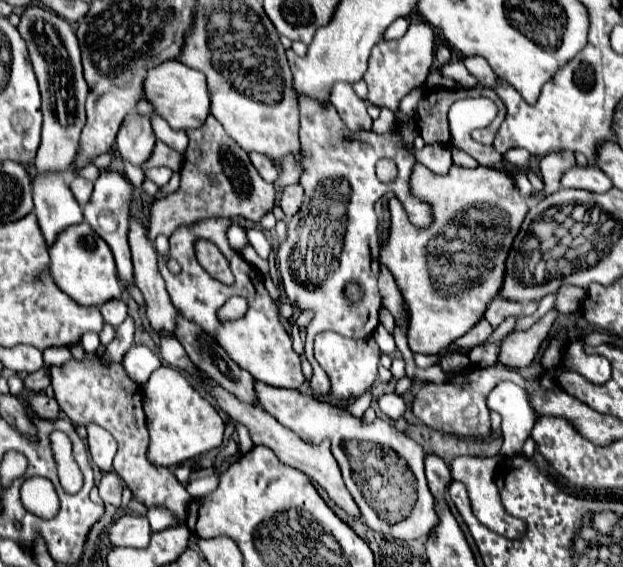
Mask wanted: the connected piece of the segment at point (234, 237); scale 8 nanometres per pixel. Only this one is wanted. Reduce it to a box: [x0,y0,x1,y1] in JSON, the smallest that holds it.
[227,223,247,249]

